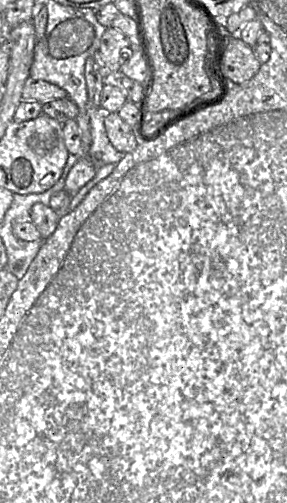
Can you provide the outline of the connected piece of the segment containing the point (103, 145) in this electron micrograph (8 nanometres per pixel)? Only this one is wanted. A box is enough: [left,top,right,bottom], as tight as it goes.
[70,110,124,209]

